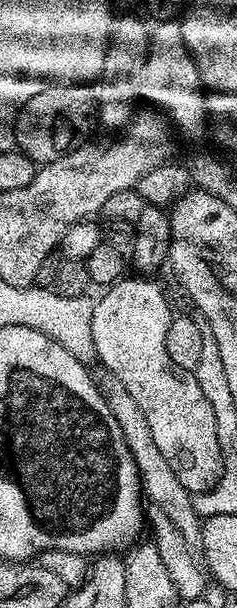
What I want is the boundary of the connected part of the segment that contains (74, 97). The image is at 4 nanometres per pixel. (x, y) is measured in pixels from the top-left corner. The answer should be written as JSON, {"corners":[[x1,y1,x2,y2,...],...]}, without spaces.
{"corners":[[88,83,55,84,35,94,35,98,27,101,17,115,16,147,42,165,86,143,93,124,95,128,97,115,97,94,89,87]]}

